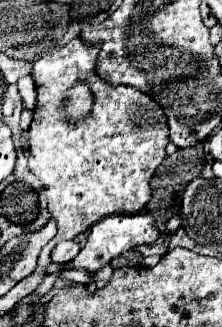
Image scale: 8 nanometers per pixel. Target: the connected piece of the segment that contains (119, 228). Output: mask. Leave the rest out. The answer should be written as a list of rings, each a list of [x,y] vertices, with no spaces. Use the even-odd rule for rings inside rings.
[[[139,213],[139,215],[111,215],[103,217],[99,223],[91,227],[91,233],[87,237],[85,247],[79,251],[77,259],[71,263],[65,263],[63,269],[85,269],[89,273],[97,273],[103,269],[107,263],[111,263],[115,257],[127,253],[129,249],[137,245],[151,245],[159,237],[159,231],[153,227],[153,219],[149,213]]]

